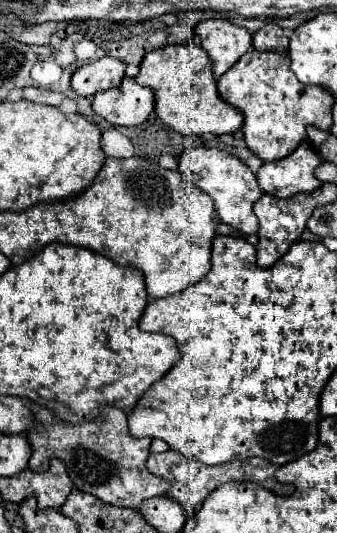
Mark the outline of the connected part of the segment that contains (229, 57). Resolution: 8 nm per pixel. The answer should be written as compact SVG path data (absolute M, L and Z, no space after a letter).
M223 19L203 21L195 28L203 49L213 59L213 75L219 79L235 61L239 61L251 47L251 33L245 27L237 27Z

